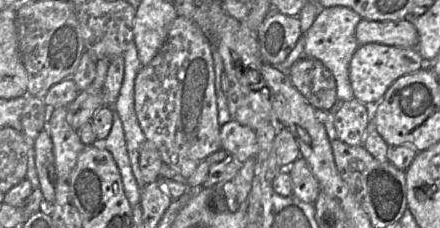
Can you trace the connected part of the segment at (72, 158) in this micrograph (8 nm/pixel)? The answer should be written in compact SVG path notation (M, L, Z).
M46 106L46 126L51 137L56 179L65 180L74 169L85 145L67 122L67 107Z

